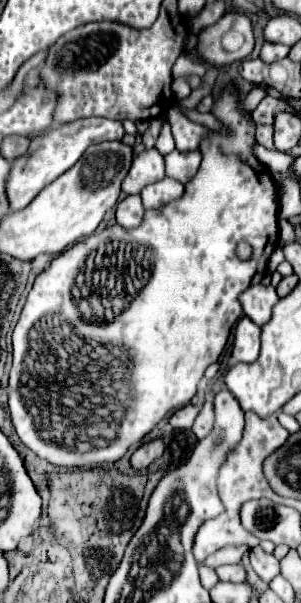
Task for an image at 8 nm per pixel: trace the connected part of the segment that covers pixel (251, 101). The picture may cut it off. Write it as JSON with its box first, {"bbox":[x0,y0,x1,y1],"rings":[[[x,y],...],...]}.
{"bbox":[243,86,267,110],"rings":[[[257,86],[257,88],[253,88],[253,90],[249,92],[249,96],[243,100],[243,106],[245,106],[247,110],[253,110],[265,96],[267,96],[265,88],[259,88],[259,86]]]}

